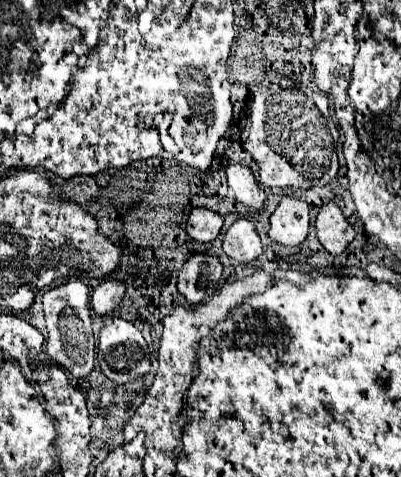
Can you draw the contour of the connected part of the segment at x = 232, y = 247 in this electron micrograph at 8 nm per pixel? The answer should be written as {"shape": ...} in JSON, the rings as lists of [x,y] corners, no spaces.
{"shape":[[[238,219],[224,235],[224,253],[238,261],[238,263],[250,263],[256,261],[262,255],[262,243],[260,235],[256,233],[256,227],[248,219]]]}

